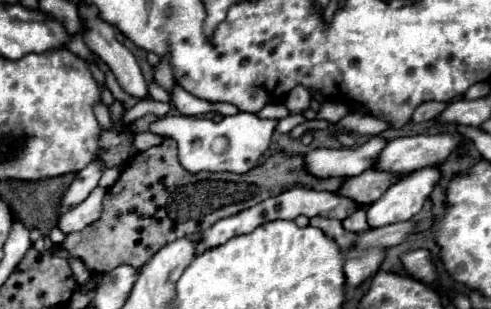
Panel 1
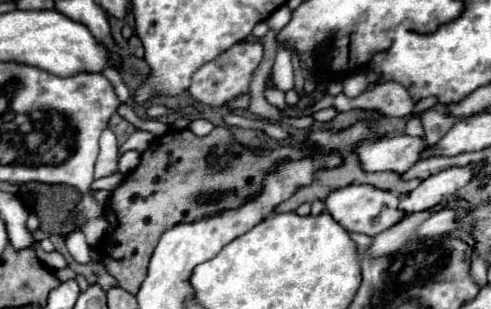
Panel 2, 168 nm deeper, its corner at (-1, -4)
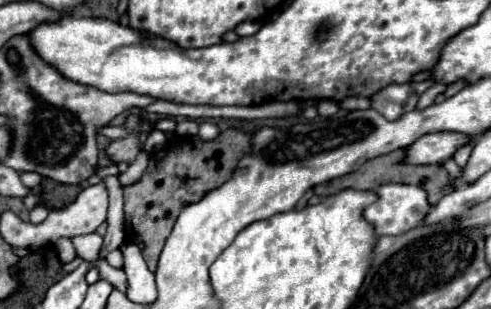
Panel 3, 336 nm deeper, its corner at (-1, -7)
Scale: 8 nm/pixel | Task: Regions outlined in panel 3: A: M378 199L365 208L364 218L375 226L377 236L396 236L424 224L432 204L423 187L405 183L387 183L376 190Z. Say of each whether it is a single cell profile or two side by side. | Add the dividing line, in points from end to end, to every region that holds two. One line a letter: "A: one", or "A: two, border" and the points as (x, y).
A: one

